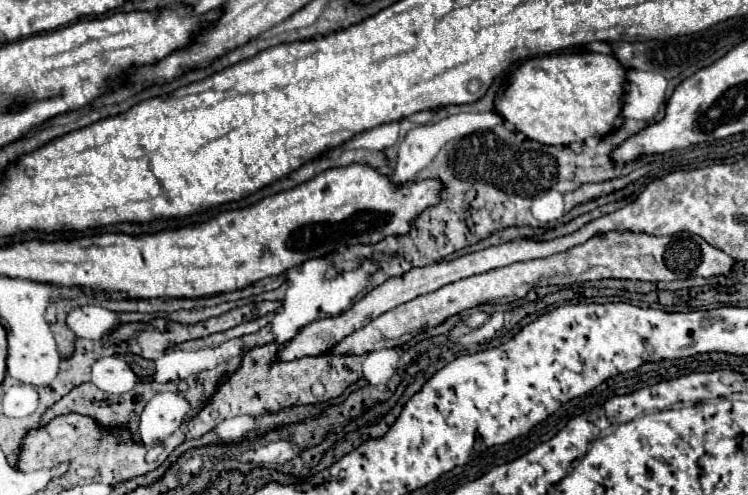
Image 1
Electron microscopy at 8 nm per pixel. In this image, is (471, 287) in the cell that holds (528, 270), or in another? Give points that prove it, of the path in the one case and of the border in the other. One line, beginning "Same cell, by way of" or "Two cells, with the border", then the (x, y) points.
Same cell, by way of (501, 290)

